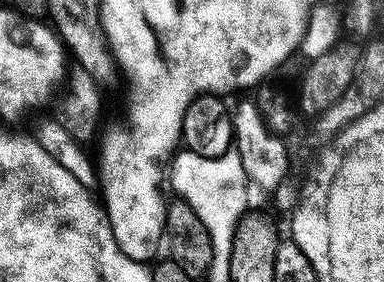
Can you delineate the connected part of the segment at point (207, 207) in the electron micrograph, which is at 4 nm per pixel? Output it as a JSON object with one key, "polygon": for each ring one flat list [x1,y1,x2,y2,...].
{"polygon":[[222,113,214,124,214,134,206,152,189,150,177,151,170,162,168,180,172,182,179,197,182,197,192,212,196,213,200,222,205,225,214,222,216,218,226,214,226,206,230,206,230,220,237,214,240,218,247,211,248,192,250,186,246,180,246,173,237,158,220,160,231,149,233,141,233,117,229,113]]}

